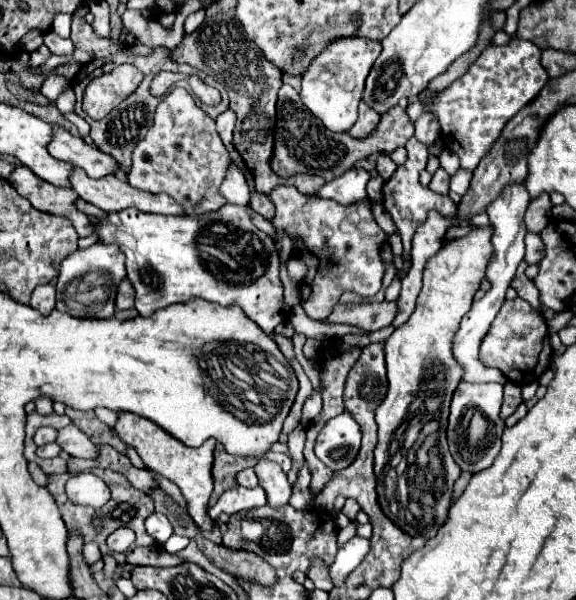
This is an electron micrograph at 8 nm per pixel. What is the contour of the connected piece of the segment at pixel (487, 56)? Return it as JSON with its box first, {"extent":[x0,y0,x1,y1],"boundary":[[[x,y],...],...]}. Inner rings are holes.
{"extent":[407,36,549,170],"boundary":[[[513,36],[505,46],[487,46],[469,66],[463,78],[457,78],[451,86],[435,94],[431,100],[415,100],[413,104],[409,104],[407,116],[411,118],[411,122],[415,122],[425,112],[437,116],[445,148],[459,156],[461,168],[473,170],[497,140],[509,118],[513,118],[523,108],[523,104],[531,102],[531,98],[539,94],[547,80],[549,74],[541,66],[539,46]]]}

